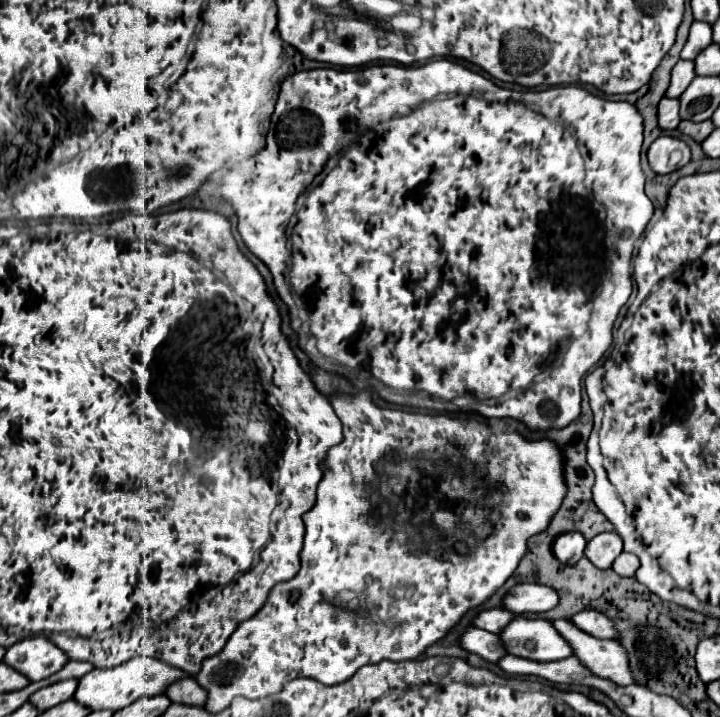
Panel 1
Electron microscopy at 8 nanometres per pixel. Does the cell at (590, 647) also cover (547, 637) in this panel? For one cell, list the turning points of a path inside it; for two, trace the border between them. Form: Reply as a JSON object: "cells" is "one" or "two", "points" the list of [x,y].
{"cells":"two","points":[[553,623],[555,630],[559,632],[559,634],[563,637],[563,640],[567,642],[568,647],[571,647],[571,650],[573,651],[573,656]]}

